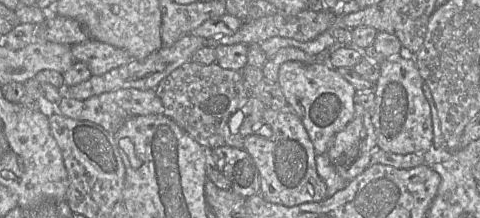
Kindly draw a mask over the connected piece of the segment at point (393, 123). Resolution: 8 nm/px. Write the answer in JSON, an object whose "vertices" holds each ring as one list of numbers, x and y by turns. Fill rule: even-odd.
{"vertices":[[400,55,380,63,380,75,374,85,375,110,371,114,379,149,395,154,423,154,433,143,429,104,423,94,423,79,414,58]]}

